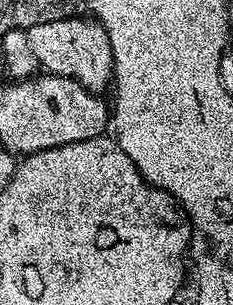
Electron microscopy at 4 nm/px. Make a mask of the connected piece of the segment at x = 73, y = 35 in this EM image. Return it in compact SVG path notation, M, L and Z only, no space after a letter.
M76 17L61 21L45 21L45 25L33 25L26 28L29 45L37 56L40 68L46 74L60 75L77 81L87 91L103 93L110 88L115 73L113 49L105 29L94 18Z

